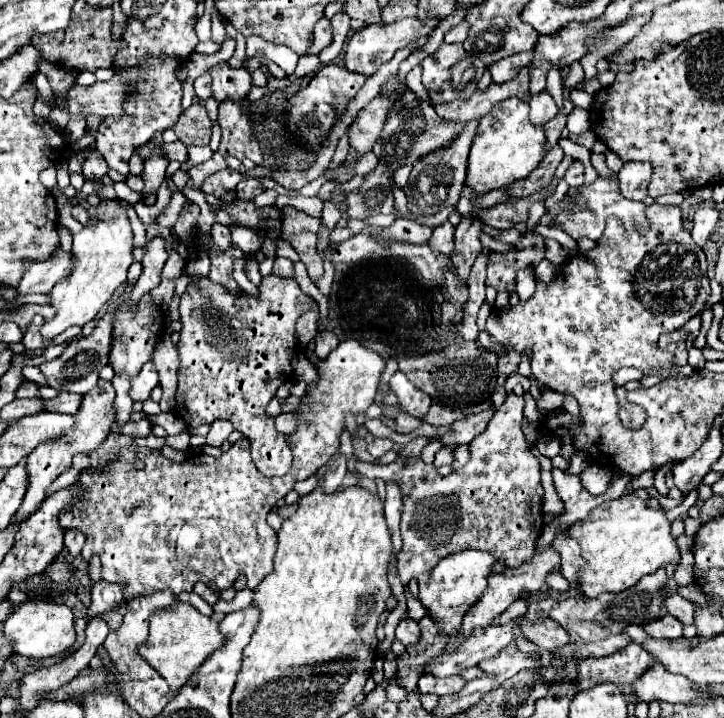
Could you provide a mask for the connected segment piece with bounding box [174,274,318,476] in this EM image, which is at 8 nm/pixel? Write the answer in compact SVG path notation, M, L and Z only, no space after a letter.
M274 274L262 278L258 298L248 294L232 298L206 278L188 284L180 298L182 338L178 342L180 370L174 410L190 428L212 424L216 418L230 420L234 430L250 440L252 460L264 476L284 476L292 464L288 436L276 430L276 418L266 414L266 406L276 398L278 386L288 378L286 374L294 370L296 320L316 308L318 304L298 288L294 278L276 278Z

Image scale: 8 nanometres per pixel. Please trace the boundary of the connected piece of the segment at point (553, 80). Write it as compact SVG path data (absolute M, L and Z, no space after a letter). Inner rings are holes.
M551 69L547 73L546 89L554 98L554 101L556 102L559 110L561 110L563 106L563 85L560 78L559 70Z

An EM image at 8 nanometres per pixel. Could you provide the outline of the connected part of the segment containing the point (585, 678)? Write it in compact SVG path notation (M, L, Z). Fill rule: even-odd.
M636 642L610 656L584 658L580 660L580 690L600 682L616 682L622 686L634 684L654 662L656 658Z

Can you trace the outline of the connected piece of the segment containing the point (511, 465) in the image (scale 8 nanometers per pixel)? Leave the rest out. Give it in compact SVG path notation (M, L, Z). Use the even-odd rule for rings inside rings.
M508 394L508 398L504 400L504 404L496 410L496 414L492 416L492 422L488 424L488 428L484 430L484 434L480 434L480 438L474 438L470 442L470 460L464 468L460 470L454 470L450 472L448 476L438 476L436 472L436 466L434 464L426 464L422 462L422 458L398 458L396 462L392 464L370 464L370 462L356 462L356 470L360 474L364 474L366 478L382 478L382 480L394 480L400 484L402 488L402 494L404 494L404 508L402 508L402 522L400 522L400 530L402 530L402 550L398 552L398 578L400 582L406 586L412 578L420 578L422 574L430 574L432 568L440 562L440 558L452 554L452 550L464 550L464 546L474 546L478 550L492 550L492 554L496 554L496 560L504 560L508 568L516 568L520 566L522 562L526 562L528 558L532 558L534 554L534 546L536 546L536 540L542 532L544 526L543 511L542 511L542 498L544 494L543 487L541 485L541 468L539 460L532 456L529 450L528 443L525 439L524 432L522 432L522 408L524 408L524 396L516 396L516 394Z

